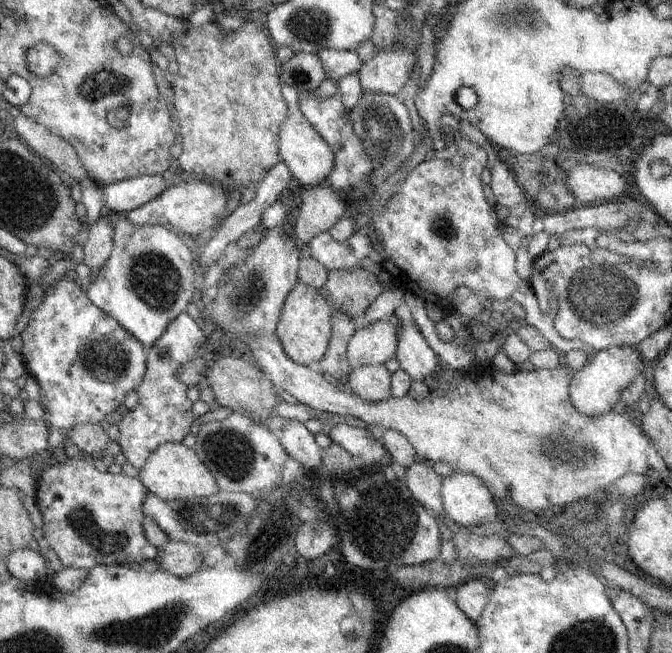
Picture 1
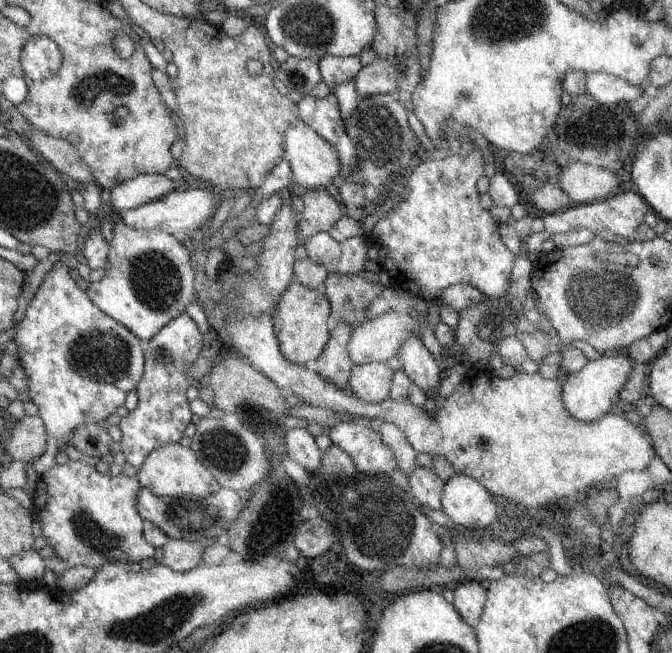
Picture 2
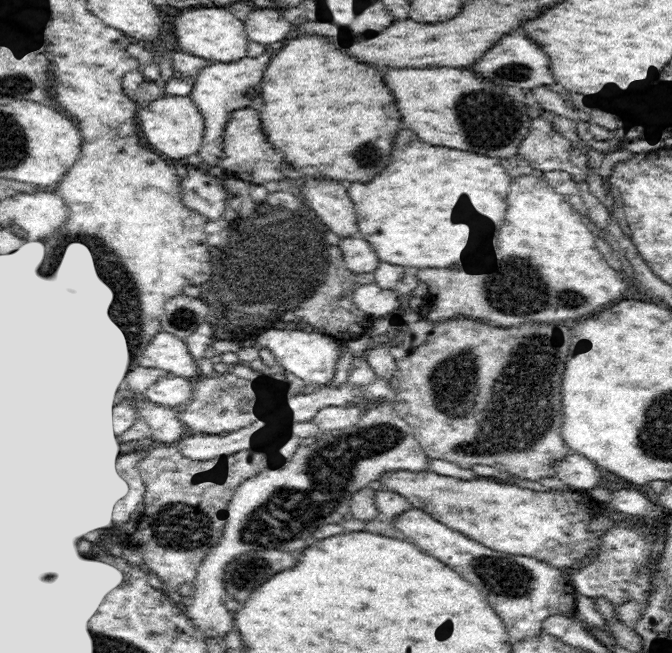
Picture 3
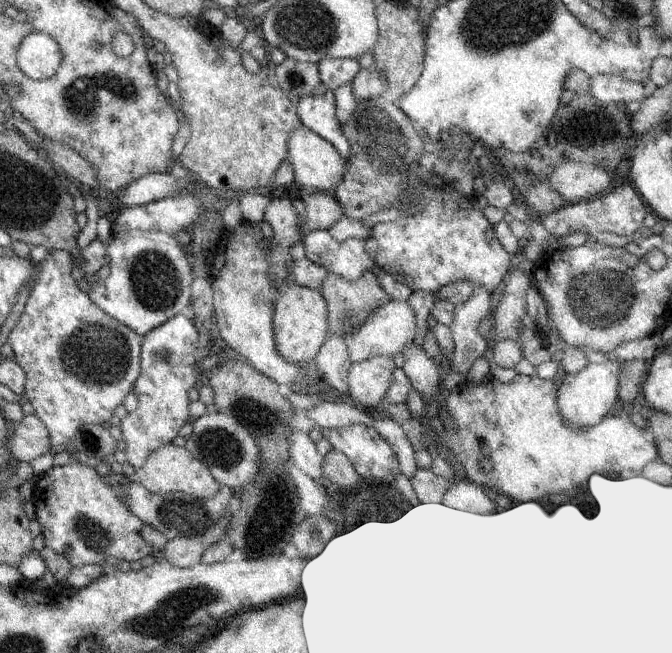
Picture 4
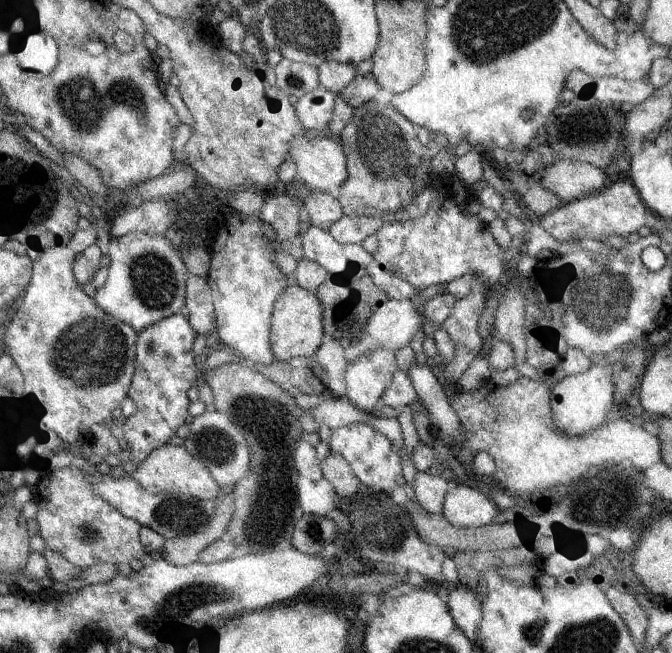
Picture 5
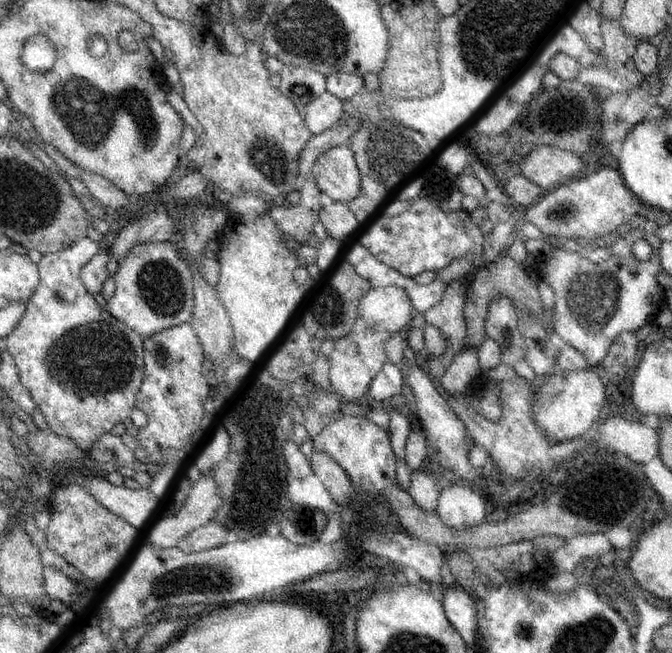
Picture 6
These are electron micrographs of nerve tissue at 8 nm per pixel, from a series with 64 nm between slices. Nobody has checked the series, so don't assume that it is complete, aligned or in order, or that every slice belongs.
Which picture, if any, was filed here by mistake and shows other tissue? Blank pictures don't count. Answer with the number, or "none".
3

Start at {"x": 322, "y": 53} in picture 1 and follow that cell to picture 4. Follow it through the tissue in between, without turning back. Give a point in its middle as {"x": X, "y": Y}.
{"x": 333, "y": 74}

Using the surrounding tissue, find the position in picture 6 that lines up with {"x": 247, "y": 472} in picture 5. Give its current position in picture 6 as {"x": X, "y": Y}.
{"x": 232, "y": 460}

